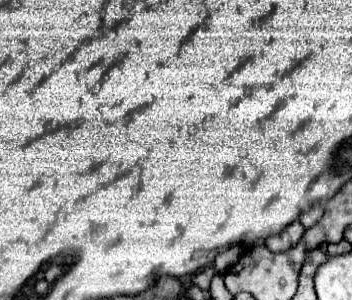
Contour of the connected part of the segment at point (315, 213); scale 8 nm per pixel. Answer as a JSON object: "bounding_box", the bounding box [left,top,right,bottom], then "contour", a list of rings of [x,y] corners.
{"bounding_box":[299,206,323,228],"contour":[[[315,206],[315,208],[311,208],[309,212],[305,212],[305,216],[301,216],[299,220],[301,220],[301,224],[303,224],[305,228],[311,228],[313,224],[317,224],[317,222],[321,220],[321,216],[323,216],[323,206]]]}

